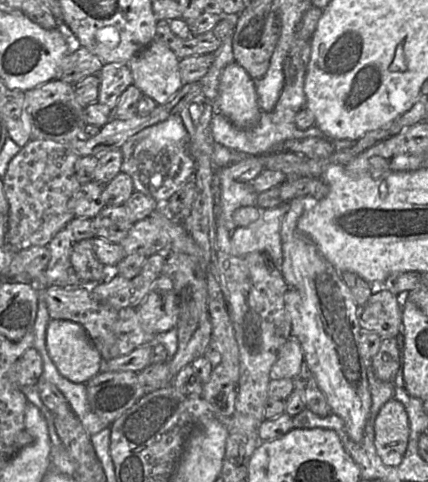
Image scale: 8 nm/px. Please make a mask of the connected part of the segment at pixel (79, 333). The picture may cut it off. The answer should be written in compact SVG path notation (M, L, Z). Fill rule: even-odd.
M51 319L46 346L59 373L74 383L86 383L102 367L101 355L84 327L69 320Z

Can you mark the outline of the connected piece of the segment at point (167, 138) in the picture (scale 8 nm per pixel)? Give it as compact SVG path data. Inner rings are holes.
M179 114L171 115L129 137L120 150L120 171L132 178L135 191L152 197L159 204L164 204L195 174L195 160L189 150L189 134Z

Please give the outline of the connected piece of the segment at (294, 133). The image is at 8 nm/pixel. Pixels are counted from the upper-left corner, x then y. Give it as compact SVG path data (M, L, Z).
M303 63L297 69L292 82L285 83L279 100L271 112L262 112L258 123L249 129L235 126L226 116L219 112L213 114L211 135L216 143L247 155L265 155L275 153L277 145L289 139L304 139L308 137L324 138L325 134L315 125L301 130L296 126L295 117L306 105L304 82L306 67Z

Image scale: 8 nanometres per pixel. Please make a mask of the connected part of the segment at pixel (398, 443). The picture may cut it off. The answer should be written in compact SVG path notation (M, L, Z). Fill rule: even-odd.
M396 398L388 400L374 420L374 445L382 462L398 466L406 452L410 433L408 414Z

